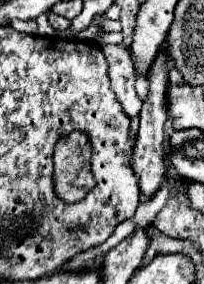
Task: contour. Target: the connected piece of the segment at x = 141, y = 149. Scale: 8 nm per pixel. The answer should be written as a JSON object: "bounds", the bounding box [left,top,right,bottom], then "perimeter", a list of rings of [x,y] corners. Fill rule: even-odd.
{"bounds":[132,51,168,197],"perimeter":[[[160,51],[160,55],[156,57],[152,69],[150,69],[150,93],[144,101],[142,113],[140,113],[140,131],[134,143],[134,155],[132,155],[132,165],[134,165],[134,175],[138,177],[138,185],[140,185],[140,193],[146,197],[154,197],[154,193],[158,191],[164,175],[166,175],[166,163],[164,163],[164,143],[166,143],[166,121],[168,121],[168,113],[166,113],[166,87],[168,87],[168,69],[166,69],[166,55]]]}

